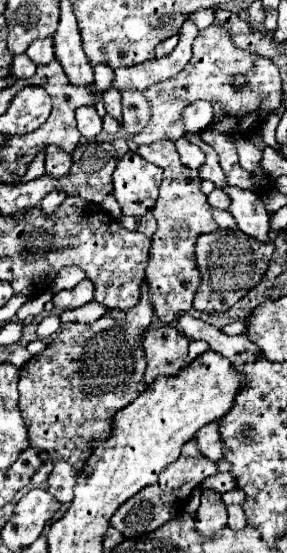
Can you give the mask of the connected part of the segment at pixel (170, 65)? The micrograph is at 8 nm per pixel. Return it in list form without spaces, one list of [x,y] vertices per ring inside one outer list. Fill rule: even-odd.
[[[186,22],[180,28],[180,42],[170,56],[164,56],[164,58],[158,58],[158,60],[154,58],[154,60],[148,60],[144,64],[130,66],[130,68],[116,68],[112,88],[124,90],[126,86],[134,86],[138,90],[144,90],[152,84],[158,84],[158,82],[164,82],[164,80],[176,76],[190,60],[192,42],[194,42],[196,36],[198,36],[196,24]]]

